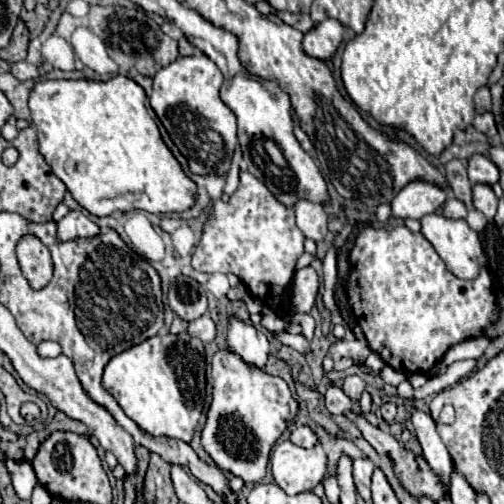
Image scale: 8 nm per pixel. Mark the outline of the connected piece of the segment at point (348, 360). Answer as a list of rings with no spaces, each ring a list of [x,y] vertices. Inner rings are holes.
[[[337,341],[337,345],[331,345],[329,355],[335,361],[335,369],[345,369],[355,365],[355,361],[365,361],[369,357],[371,349],[365,341]]]

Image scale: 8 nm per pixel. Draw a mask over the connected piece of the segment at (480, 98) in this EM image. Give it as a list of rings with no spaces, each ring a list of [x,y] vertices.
[[[481,87],[475,93],[475,111],[477,113],[485,113],[491,109],[491,95],[489,95],[489,87]]]

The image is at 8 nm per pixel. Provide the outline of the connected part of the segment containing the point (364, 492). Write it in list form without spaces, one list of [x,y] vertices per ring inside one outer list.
[[[363,457],[363,459],[355,459],[353,461],[353,479],[355,479],[355,487],[359,491],[359,495],[365,499],[365,501],[371,501],[371,475],[373,475],[373,469],[375,465]]]

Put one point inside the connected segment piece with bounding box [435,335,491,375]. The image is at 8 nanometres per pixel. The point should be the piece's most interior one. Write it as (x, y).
(474, 347)

